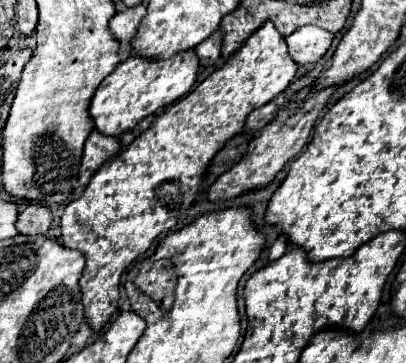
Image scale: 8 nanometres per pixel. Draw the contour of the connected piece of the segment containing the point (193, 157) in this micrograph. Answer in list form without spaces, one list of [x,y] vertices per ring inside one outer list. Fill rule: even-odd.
[[[267,20],[227,58],[227,62],[219,70],[215,70],[209,78],[205,78],[185,98],[167,106],[161,114],[155,116],[153,124],[141,136],[137,136],[117,156],[109,158],[109,162],[105,162],[91,176],[81,198],[65,206],[61,216],[61,236],[57,240],[67,248],[75,248],[83,252],[87,258],[79,286],[83,290],[85,318],[89,320],[93,330],[101,330],[111,318],[111,314],[115,312],[117,300],[119,300],[121,274],[127,270],[127,266],[135,262],[141,254],[145,254],[151,242],[161,232],[171,230],[177,224],[179,214],[191,206],[191,202],[195,200],[199,192],[203,174],[211,158],[215,156],[215,152],[221,150],[231,136],[243,130],[243,124],[249,112],[265,106],[277,94],[287,90],[287,86],[295,78],[295,72],[297,72],[297,64],[289,56],[285,38],[275,30],[273,22]]]

